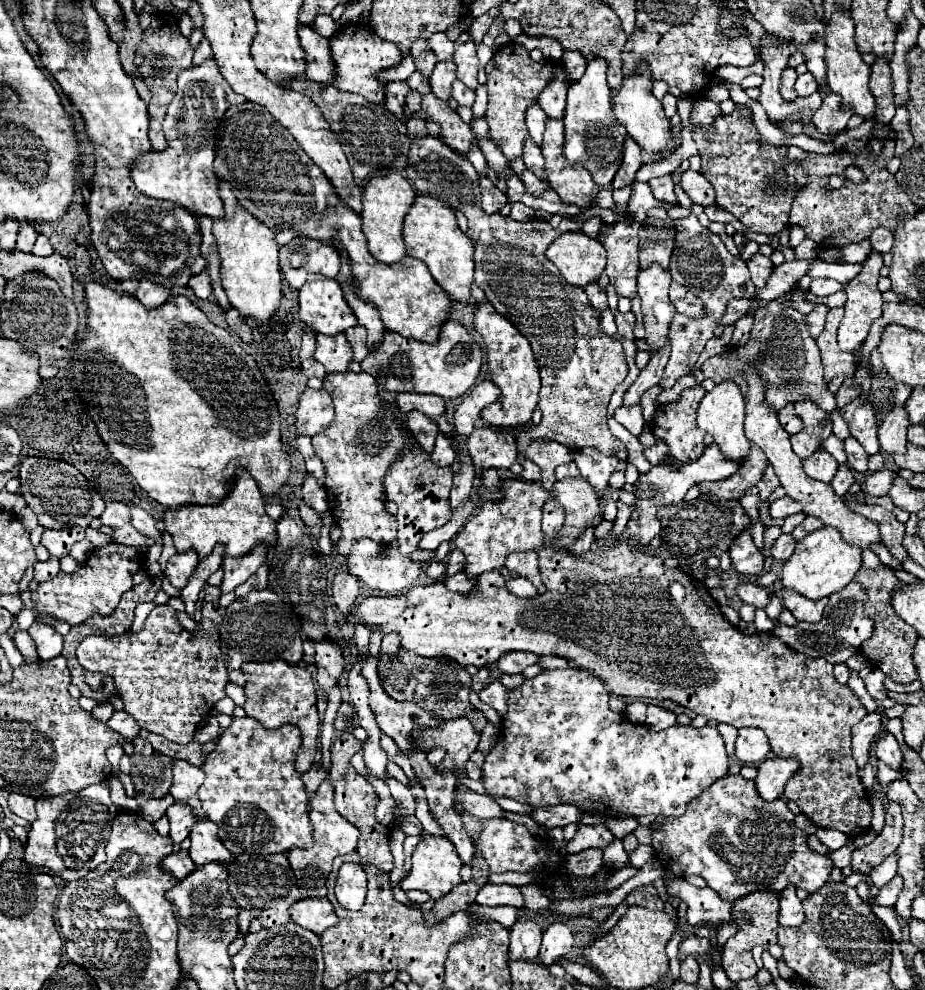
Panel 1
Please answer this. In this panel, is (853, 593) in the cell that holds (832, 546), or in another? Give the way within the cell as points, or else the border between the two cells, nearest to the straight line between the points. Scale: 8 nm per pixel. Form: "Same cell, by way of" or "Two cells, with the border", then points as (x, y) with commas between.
Two cells, with the border (828, 598), (829, 595), (844, 589), (854, 580)

